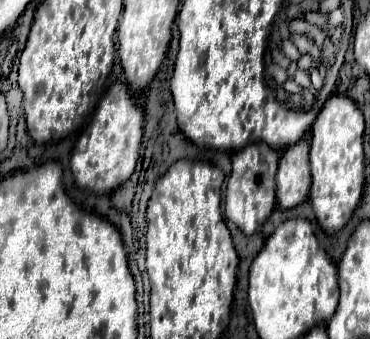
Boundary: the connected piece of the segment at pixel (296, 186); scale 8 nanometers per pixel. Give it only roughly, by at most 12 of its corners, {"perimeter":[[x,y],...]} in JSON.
{"perimeter":[[309,142],[283,152],[277,204],[283,210],[307,200],[311,188]]}

